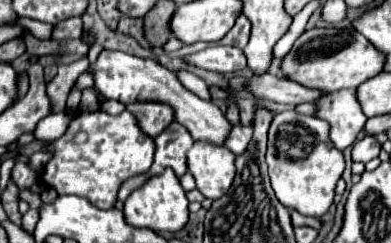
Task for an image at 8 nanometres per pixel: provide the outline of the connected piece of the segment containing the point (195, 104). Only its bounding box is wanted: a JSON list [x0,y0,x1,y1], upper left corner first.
[94,50,230,144]

